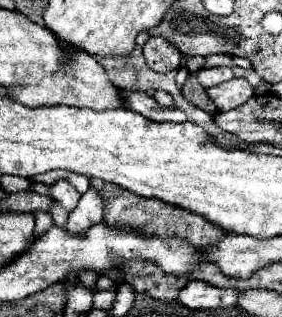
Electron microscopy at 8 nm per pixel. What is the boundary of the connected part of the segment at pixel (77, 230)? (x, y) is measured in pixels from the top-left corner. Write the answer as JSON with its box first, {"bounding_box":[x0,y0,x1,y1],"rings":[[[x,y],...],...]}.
{"bounding_box":[65,189,103,235],"rings":[[[89,189],[79,205],[69,213],[65,231],[71,235],[83,235],[89,227],[97,225],[103,221],[103,201],[99,197],[99,193],[95,193],[95,189]]]}

